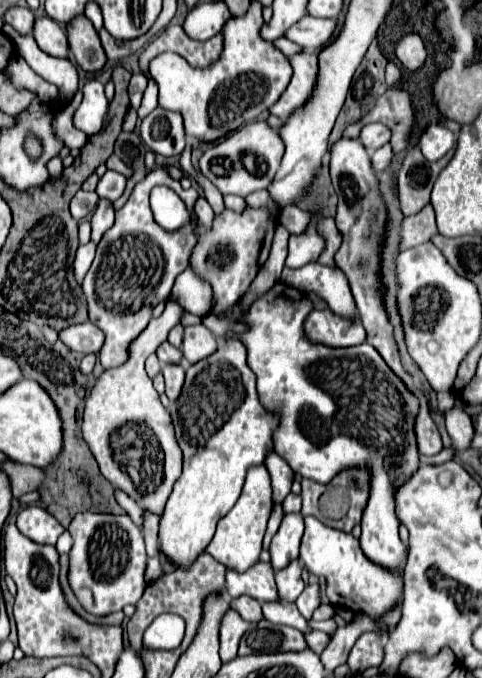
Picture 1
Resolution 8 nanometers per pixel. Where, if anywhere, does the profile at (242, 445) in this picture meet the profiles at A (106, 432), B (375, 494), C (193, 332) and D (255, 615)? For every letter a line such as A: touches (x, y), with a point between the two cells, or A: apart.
A: touches (177, 479)
B: touches (269, 410)
C: touches (205, 357)
D: apart

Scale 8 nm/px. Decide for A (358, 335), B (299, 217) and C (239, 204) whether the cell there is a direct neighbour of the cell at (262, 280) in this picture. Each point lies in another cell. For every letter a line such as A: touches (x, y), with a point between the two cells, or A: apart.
A: apart
B: touches (284, 225)
C: apart

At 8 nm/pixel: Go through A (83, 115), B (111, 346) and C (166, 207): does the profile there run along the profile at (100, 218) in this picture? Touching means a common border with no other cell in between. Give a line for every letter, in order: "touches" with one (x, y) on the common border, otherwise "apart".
A: apart
B: touches (109, 227)
C: apart

